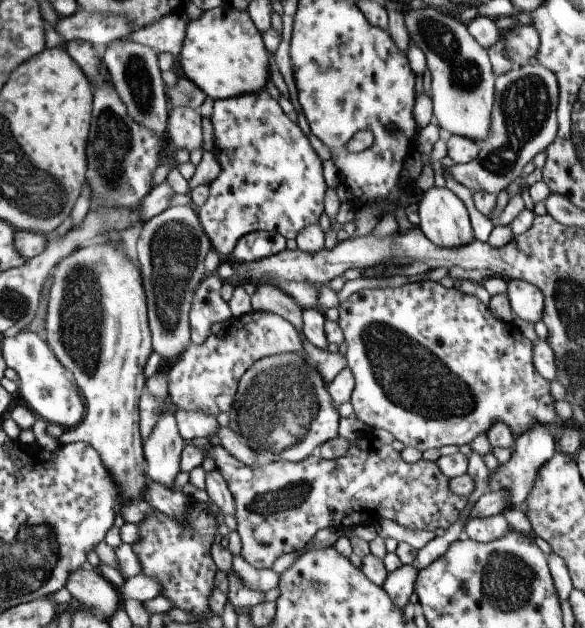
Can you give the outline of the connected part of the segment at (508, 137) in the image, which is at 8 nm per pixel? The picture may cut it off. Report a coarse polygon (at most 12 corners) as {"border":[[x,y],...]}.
{"border":[[541,65],[494,77],[476,158],[447,167],[497,194],[555,140],[558,86]]}

